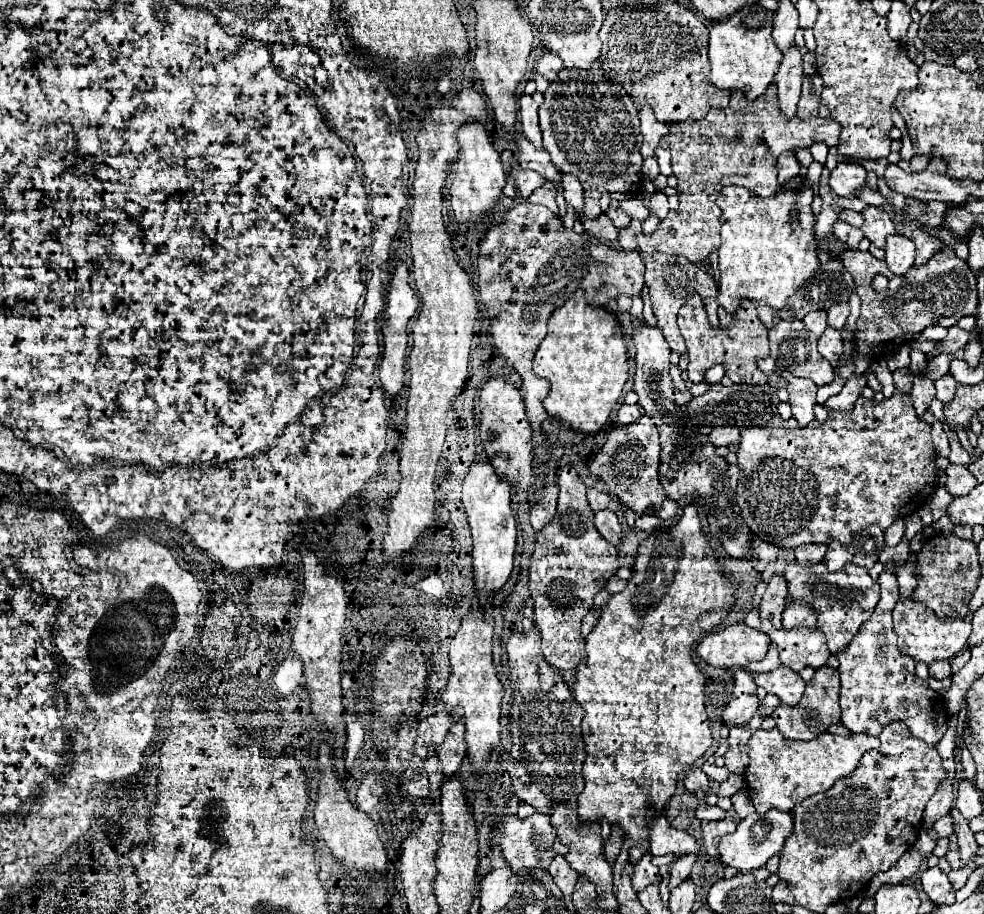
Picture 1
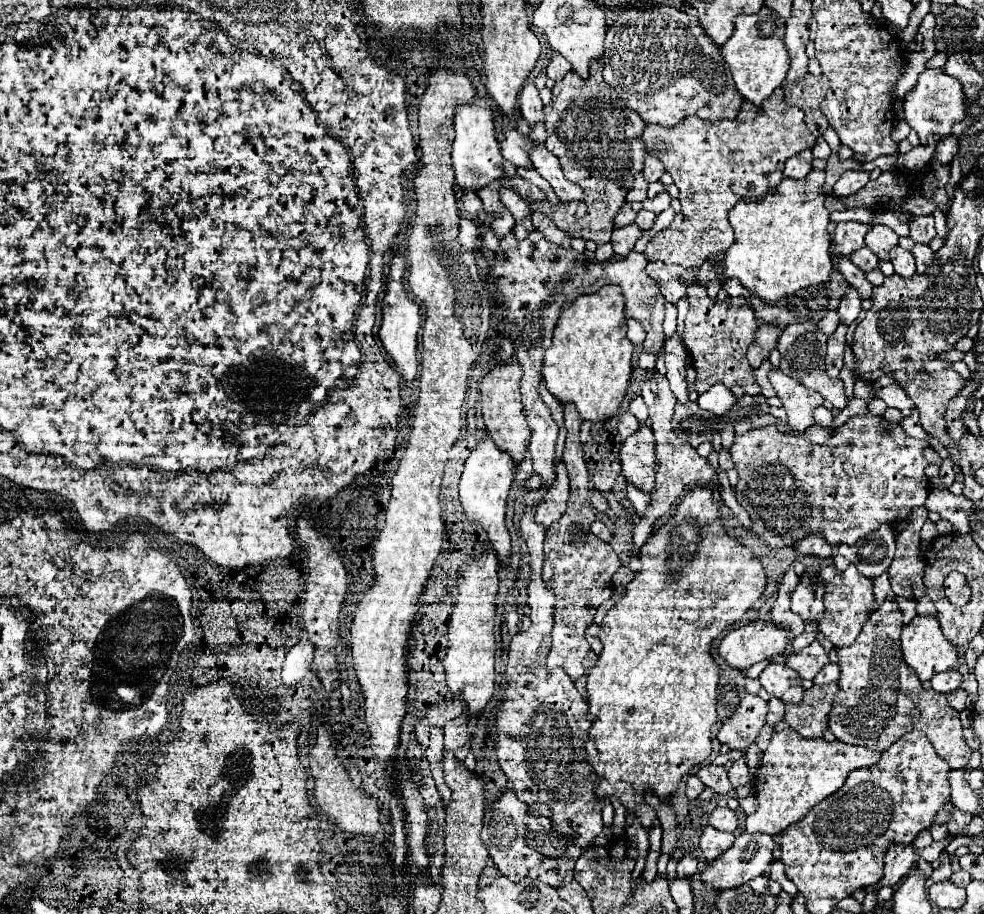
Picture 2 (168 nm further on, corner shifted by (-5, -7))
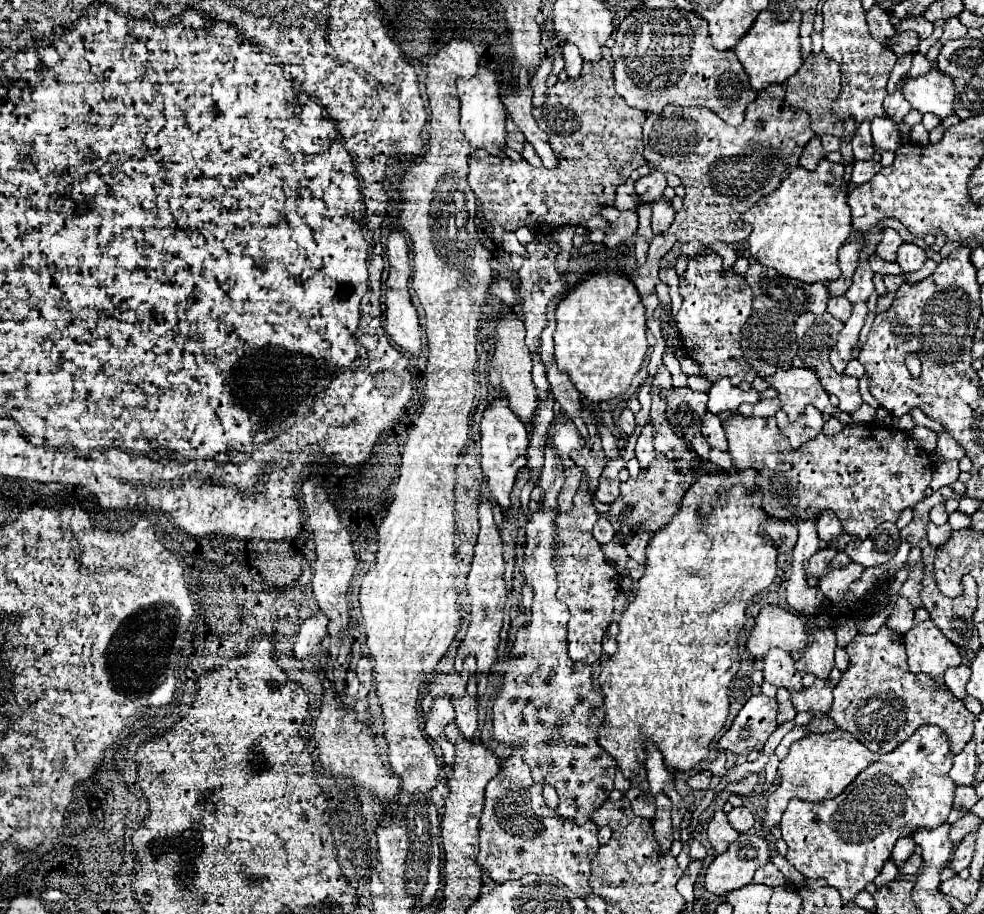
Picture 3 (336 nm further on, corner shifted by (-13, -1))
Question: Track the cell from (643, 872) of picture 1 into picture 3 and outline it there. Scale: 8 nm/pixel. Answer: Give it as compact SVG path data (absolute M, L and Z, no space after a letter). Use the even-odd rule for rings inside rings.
M658 794L656 796L656 814L652 818L652 826L654 826L654 834L656 834L656 840L658 840L662 852L668 852L672 842L674 842L670 808L672 808L670 798L666 798L664 794Z

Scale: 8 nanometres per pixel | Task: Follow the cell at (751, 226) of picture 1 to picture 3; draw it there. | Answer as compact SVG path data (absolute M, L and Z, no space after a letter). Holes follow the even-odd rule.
M822 158L816 170L796 166L780 188L758 200L740 218L752 226L750 254L764 266L776 268L782 276L800 282L838 280L838 250L852 234L850 206L846 204L848 186L844 180L844 164Z

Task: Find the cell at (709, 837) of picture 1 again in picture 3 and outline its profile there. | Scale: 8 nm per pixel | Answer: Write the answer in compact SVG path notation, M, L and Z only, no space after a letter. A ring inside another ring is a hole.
M720 810L712 816L712 820L708 822L708 842L712 844L716 854L722 854L728 850L728 846L738 838L740 834L730 826L726 814Z

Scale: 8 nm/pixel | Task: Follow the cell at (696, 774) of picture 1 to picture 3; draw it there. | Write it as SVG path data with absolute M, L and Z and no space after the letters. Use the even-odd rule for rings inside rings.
M704 770L704 772L698 772L696 776L688 778L688 782L686 782L686 784L688 784L692 790L706 790L706 788L708 788L708 784L710 784L710 778L712 778L712 772Z

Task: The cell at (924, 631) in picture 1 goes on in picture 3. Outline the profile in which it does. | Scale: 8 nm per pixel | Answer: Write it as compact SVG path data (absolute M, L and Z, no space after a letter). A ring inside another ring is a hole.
M932 620L910 628L904 634L904 646L908 654L908 670L914 674L924 672L930 678L936 678L944 674L946 668L962 664L958 648L946 640Z

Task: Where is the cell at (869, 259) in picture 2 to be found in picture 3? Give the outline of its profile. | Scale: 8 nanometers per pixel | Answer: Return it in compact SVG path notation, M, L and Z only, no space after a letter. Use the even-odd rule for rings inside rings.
M876 254L870 258L870 268L874 270L874 272L878 272L878 274L882 274L882 276L886 276L886 274L902 274L902 268L896 264L896 262L886 262L886 260L882 260L882 258L878 258Z

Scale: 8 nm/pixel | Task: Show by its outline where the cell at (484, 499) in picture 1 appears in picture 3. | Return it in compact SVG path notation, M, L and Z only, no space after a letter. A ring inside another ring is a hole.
M498 396L486 410L480 424L480 446L482 446L482 470L488 478L488 486L496 502L502 510L510 508L510 490L514 486L516 474L526 466L526 448L528 448L528 430L514 412L510 412L510 406L506 404L506 396Z

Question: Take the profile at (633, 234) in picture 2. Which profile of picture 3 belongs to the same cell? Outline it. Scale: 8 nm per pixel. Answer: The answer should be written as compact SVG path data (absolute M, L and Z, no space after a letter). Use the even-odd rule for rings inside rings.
M604 206L602 216L612 228L604 236L604 244L608 248L616 248L620 242L624 242L636 234L636 228L638 228L636 210L616 210L614 206Z

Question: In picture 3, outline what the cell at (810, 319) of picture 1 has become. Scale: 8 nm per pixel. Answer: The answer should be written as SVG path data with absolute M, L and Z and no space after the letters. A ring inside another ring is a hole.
M838 296L838 298L830 298L828 300L828 312L838 318L840 322L846 322L850 318L850 312L852 312L852 304L844 298L844 296Z

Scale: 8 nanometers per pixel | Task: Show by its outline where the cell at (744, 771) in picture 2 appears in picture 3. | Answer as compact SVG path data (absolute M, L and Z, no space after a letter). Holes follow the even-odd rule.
M750 774L748 778L744 778L742 782L738 784L730 784L726 790L732 792L732 794L738 794L738 796L748 796L748 794L754 794L754 786L758 784L758 776L756 774Z

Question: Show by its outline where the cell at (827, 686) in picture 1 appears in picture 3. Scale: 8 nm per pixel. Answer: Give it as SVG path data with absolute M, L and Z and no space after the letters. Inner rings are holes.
M816 680L810 688L804 688L802 692L792 694L792 704L798 712L814 712L814 714L826 714L832 706L832 684L830 680Z

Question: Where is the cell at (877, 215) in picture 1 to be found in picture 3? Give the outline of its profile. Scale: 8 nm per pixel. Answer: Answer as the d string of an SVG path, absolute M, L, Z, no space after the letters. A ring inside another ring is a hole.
M886 228L886 230L882 232L882 240L880 240L880 244L878 244L878 252L876 252L876 254L878 254L882 260L896 262L896 250L900 248L900 244L902 244L900 234L898 234L896 230L892 230L892 228Z

